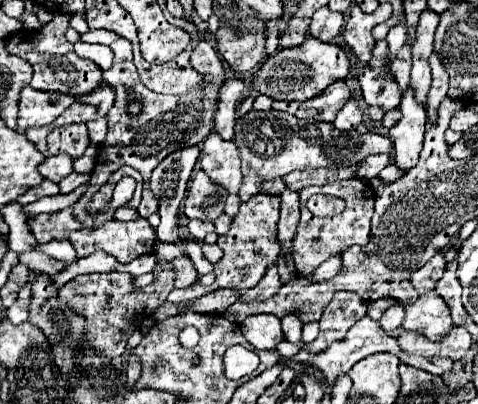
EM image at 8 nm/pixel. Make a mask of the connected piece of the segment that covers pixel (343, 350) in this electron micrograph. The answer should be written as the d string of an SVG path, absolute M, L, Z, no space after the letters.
M366 315L346 333L342 341L332 343L324 353L312 357L312 363L328 377L328 383L334 385L336 377L348 373L354 363L374 353L400 355L400 345L396 337L384 333L378 323Z

